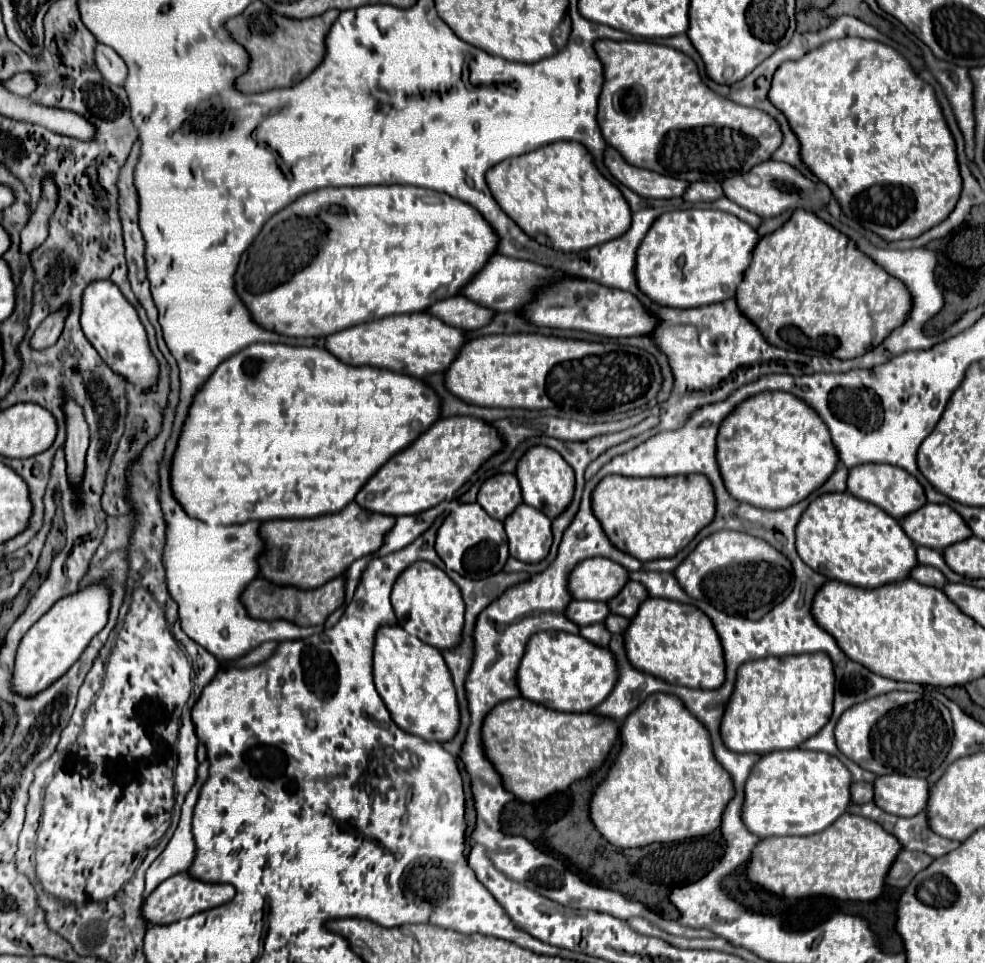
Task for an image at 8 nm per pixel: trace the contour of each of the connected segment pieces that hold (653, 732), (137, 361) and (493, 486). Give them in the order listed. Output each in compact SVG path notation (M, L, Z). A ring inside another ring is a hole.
M651 694L621 726L623 748L609 770L607 780L595 790L591 800L591 820L595 828L615 846L635 848L653 842L673 842L691 836L705 836L721 826L723 810L735 796L731 776L715 760L709 730L687 710L675 694Z
M99 280L93 286L87 286L83 292L83 314L81 314L81 328L105 364L119 374L129 384L137 386L143 394L151 392L159 380L159 362L153 356L147 340L147 332L135 312L135 308L123 298L119 288L113 282Z
M513 474L493 476L481 486L477 502L491 518L503 522L515 512L515 506L523 504L521 486Z

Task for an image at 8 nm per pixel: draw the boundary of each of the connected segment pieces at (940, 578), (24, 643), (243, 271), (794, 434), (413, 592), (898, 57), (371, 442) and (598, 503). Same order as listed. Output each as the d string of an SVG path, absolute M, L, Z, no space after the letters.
M919 566L919 570L915 570L915 574L911 574L911 578L917 580L919 584L925 584L925 586L943 588L947 584L947 578L943 576L943 572L933 566Z
M107 582L89 584L83 590L77 590L57 600L51 610L43 618L39 618L23 636L15 660L13 688L21 696L33 696L39 690L45 690L57 678L61 678L77 662L91 638L105 628L109 620L109 608L111 586L107 586Z
M359 186L359 188L323 188L309 192L301 198L297 198L293 204L283 208L279 214L275 214L259 232L255 242L249 246L249 250L243 254L239 270L235 274L235 290L247 304L253 320L273 332L285 334L285 336L329 336L339 330L345 330L355 324L371 322L377 318L385 318L391 314L405 314L405 312L423 312L433 302L441 298L457 296L475 274L479 274L489 258L499 248L499 234L493 230L493 226L467 202L459 198L451 198L449 194L435 192L429 188L419 186Z
M761 392L745 400L731 416L723 420L717 438L717 462L725 486L735 500L765 510L783 510L805 500L813 490L823 486L827 478L837 470L839 454L827 424L807 402L795 398L789 392Z
M415 562L415 566L409 566L393 586L391 604L399 626L409 634L417 634L421 642L435 646L437 650L451 650L461 644L465 626L463 598L455 582L451 582L451 578L437 566L431 566L429 562Z
M841 38L841 40L831 40L815 50L811 50L809 54L805 54L801 60L795 62L785 62L777 68L773 82L771 82L771 90L769 90L769 100L783 110L783 114L787 114L787 120L791 122L791 128L795 128L795 134L801 142L801 158L803 162L813 170L813 174L827 182L827 186L831 186L833 196L839 200L843 212L851 218L855 218L857 222L861 222L867 230L877 232L881 238L885 240L903 240L903 238L915 238L921 236L923 232L931 230L933 226L941 224L955 208L955 204L959 202L961 190L963 190L963 178L959 174L959 162L957 162L957 152L955 152L955 140L953 134L947 126L947 120L943 116L941 104L935 96L935 90L931 84L927 84L925 80L921 80L915 70L911 68L911 64L907 62L907 58L897 52L895 48L877 42L877 40L863 40L863 38Z
M251 344L243 348L227 362L219 364L215 374L207 380L207 386L199 390L195 402L189 410L189 418L183 426L183 434L173 458L171 484L175 490L175 498L183 502L183 510L187 514L195 514L199 520L207 524L243 524L249 520L267 522L275 518L315 518L323 514L333 514L343 510L349 502L355 500L365 482L375 474L391 456L409 448L425 430L429 430L441 418L441 398L437 392L419 378L399 374L385 368L375 366L351 366L335 358L325 348L307 348L307 346L287 346L287 344Z
M607 476L593 492L593 512L609 540L641 562L671 558L715 518L715 492L707 476L627 478Z

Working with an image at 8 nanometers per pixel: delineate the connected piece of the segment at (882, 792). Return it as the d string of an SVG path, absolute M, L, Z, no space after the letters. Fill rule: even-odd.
M891 774L875 780L875 804L895 816L917 816L929 800L929 782L923 778Z

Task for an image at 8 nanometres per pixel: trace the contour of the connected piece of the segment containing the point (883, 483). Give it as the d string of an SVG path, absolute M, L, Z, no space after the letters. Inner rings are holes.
M865 464L865 466L853 468L849 472L847 492L851 492L853 496L857 496L865 502L871 502L871 504L879 506L881 510L885 510L895 520L903 520L905 516L913 514L915 510L919 510L927 502L925 490L917 482L917 478L907 474L903 468L889 466L889 464Z

